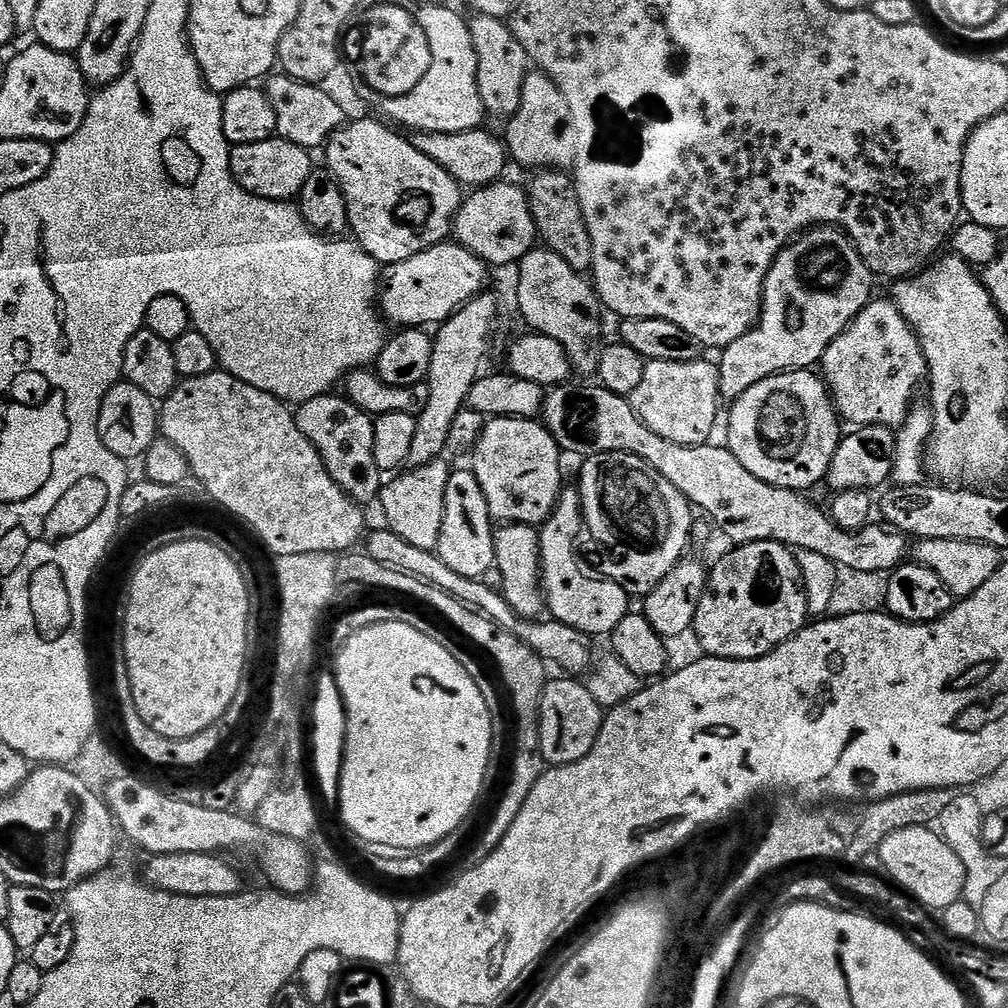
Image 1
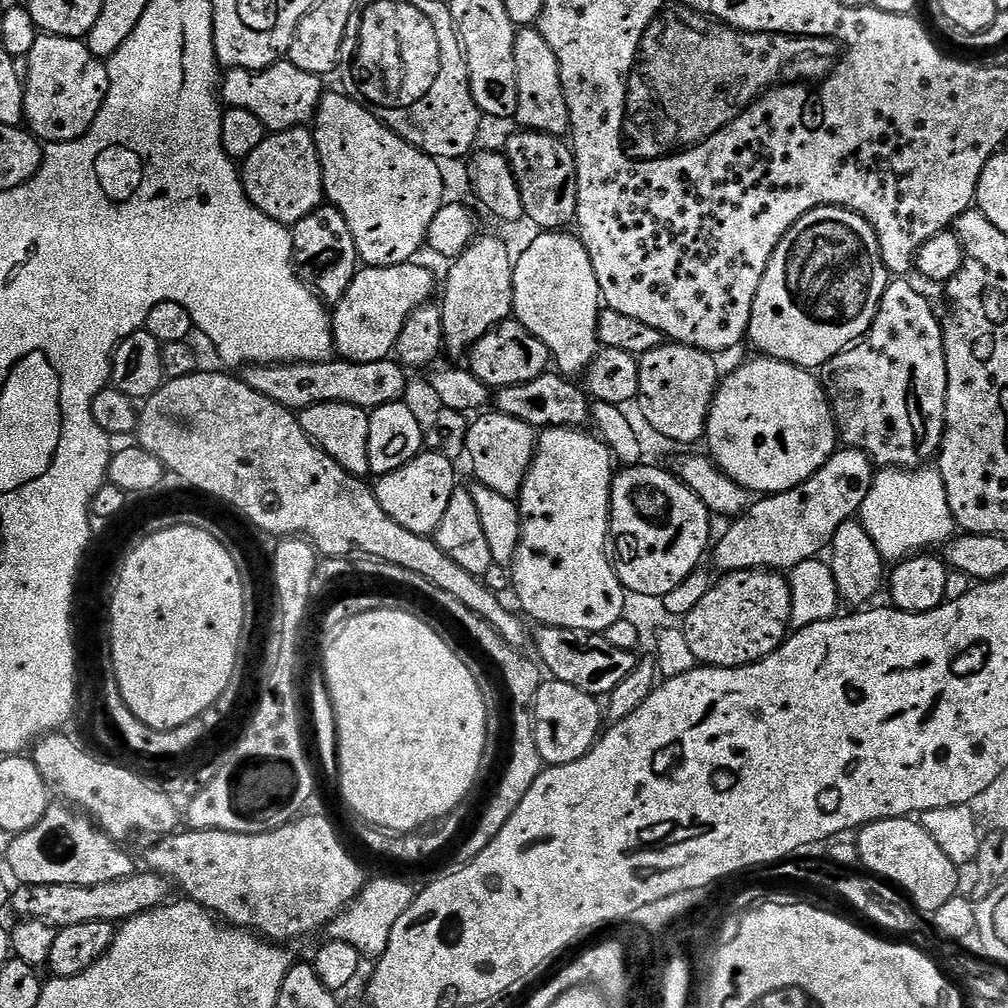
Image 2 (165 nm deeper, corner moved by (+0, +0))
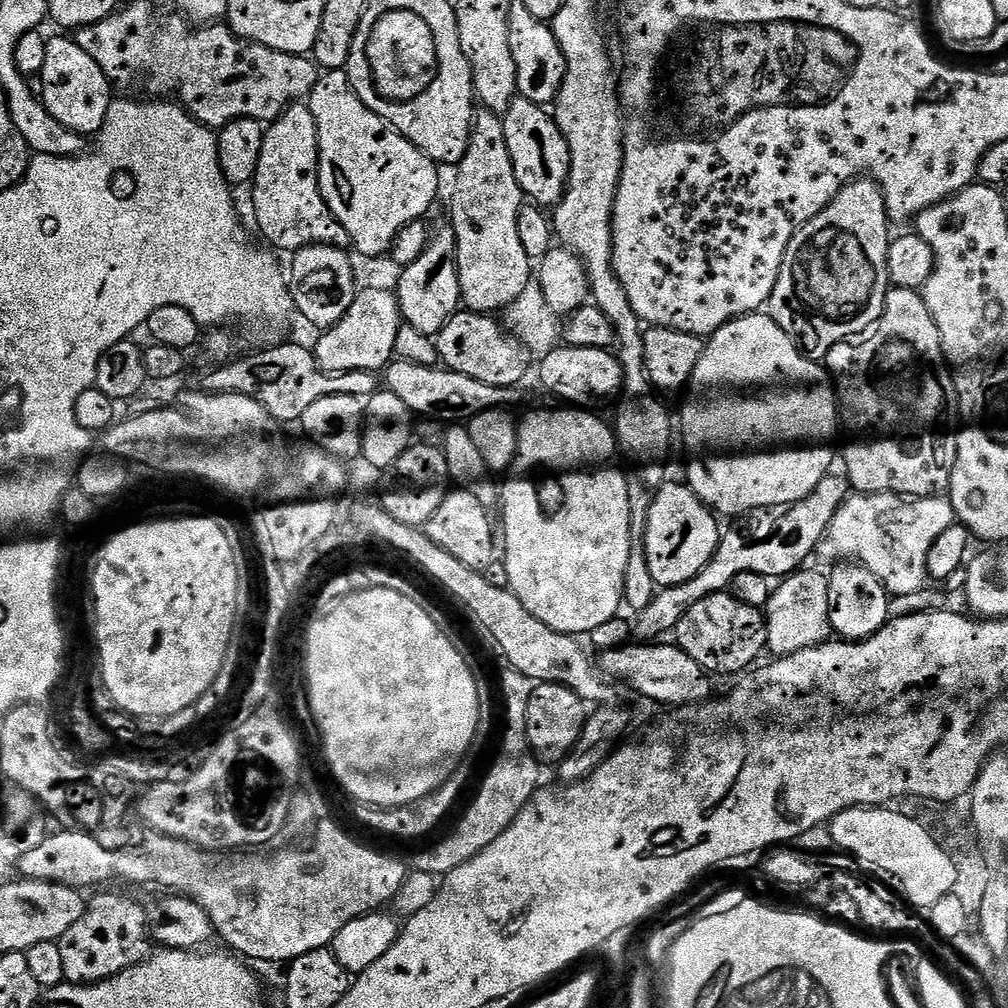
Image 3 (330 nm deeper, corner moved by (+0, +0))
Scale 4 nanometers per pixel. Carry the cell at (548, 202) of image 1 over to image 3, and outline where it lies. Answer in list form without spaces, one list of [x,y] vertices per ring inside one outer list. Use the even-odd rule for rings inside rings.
[[[517,98],[503,113],[502,119],[518,186],[531,203],[545,210],[555,209],[568,188],[568,175],[572,169],[570,146],[564,131],[556,125],[555,115],[547,107]]]

